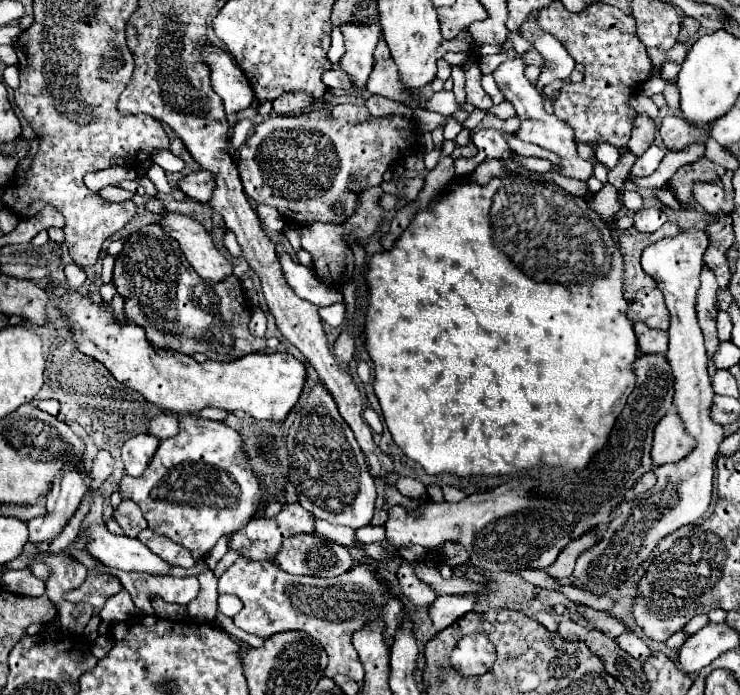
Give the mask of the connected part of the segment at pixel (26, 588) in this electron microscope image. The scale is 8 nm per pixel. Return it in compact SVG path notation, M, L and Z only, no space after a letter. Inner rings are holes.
M23 568L23 570L9 570L3 574L1 578L1 584L9 590L9 592L15 592L19 596L41 596L45 594L45 584L43 580L35 578L29 568Z

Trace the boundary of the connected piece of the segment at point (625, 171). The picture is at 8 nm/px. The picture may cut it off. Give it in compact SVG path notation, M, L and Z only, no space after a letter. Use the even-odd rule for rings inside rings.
M625 152L619 156L619 162L613 166L613 168L607 168L607 180L615 186L615 188L621 188L629 176L629 170L635 162L635 154L633 152Z

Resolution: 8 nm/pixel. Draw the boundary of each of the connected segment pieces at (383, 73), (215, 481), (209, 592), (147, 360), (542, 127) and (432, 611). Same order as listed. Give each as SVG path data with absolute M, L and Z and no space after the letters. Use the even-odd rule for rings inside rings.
M375 60L373 72L367 80L367 90L371 94L381 94L389 100L397 100L407 104L409 108L417 110L417 100L409 96L409 92L403 88L399 76L397 76L397 66L393 60Z
M195 416L179 418L179 422L181 424L177 436L159 442L159 448L151 458L147 472L143 472L143 476L139 478L123 476L119 490L125 500L131 500L141 508L145 520L149 522L149 528L155 534L171 538L175 544L187 548L191 556L201 560L223 534L247 526L247 522L257 510L261 488L257 476L253 474L253 468L249 466L249 458L243 452L243 440L239 432L225 426L223 422L213 422Z
M203 572L199 574L199 582L201 592L197 600L189 604L189 616L199 622L211 622L215 620L213 616L218 612L218 578L213 576L213 572Z
M53 284L53 294L57 298L57 308L63 312L63 316L69 320L67 328L71 332L71 338L75 342L75 348L79 352L83 352L85 356L91 356L95 360L99 360L113 376L115 380L119 380L121 384L127 384L129 388L137 390L147 402L169 410L173 414L193 414L203 410L205 406L213 406L213 408L223 408L227 412L233 410L243 410L249 416L253 416L255 420L275 420L281 422L285 420L285 416L291 412L291 408L295 406L295 402L299 400L299 394L303 390L305 384L305 366L295 360L291 354L285 352L259 352L259 354L247 354L239 360L233 362L217 362L217 360L205 360L203 364L195 362L193 356L181 354L181 352L167 352L163 348L155 348L143 328L139 328L135 322L129 320L117 320L113 316L113 308L111 304L95 304L91 302L87 296L81 296L79 292L73 292L65 286Z
M511 60L511 62L503 62L493 72L493 78L499 84L501 92L505 94L505 100L509 100L515 106L515 112L517 112L517 116L521 120L521 128L515 132L515 136L525 140L525 142L533 142L533 144L557 154L559 156L559 164L557 166L561 170L561 176L587 182L593 176L593 164L585 162L583 158L577 156L577 144L575 144L573 128L565 120L559 120L557 116L551 116L551 114L545 112L545 108L543 108L545 98L539 96L535 86L525 78L523 70L525 70L525 64L521 60Z
M457 594L439 596L431 604L431 608L429 608L429 616L433 620L433 626L437 630L445 630L455 620L459 620L461 616L471 612L473 604L475 604L475 598L471 594L463 594L463 596L457 596Z

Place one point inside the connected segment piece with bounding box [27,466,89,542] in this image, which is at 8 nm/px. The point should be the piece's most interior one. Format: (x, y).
(69, 487)

